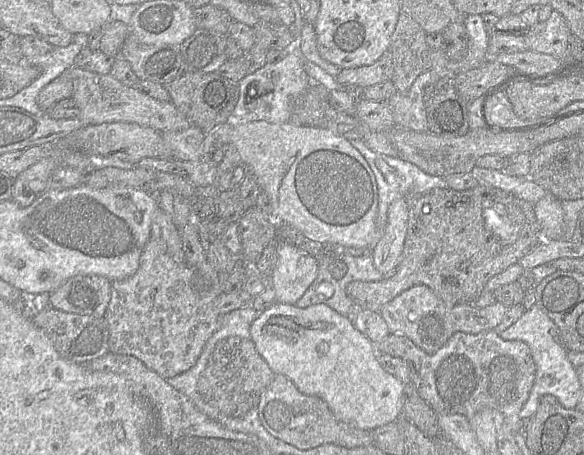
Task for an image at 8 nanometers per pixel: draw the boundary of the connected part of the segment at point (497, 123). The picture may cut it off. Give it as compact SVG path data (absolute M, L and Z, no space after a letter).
M506 92L489 96L485 102L485 116L490 125L498 128L515 128L536 123L539 119L520 119L514 112Z

